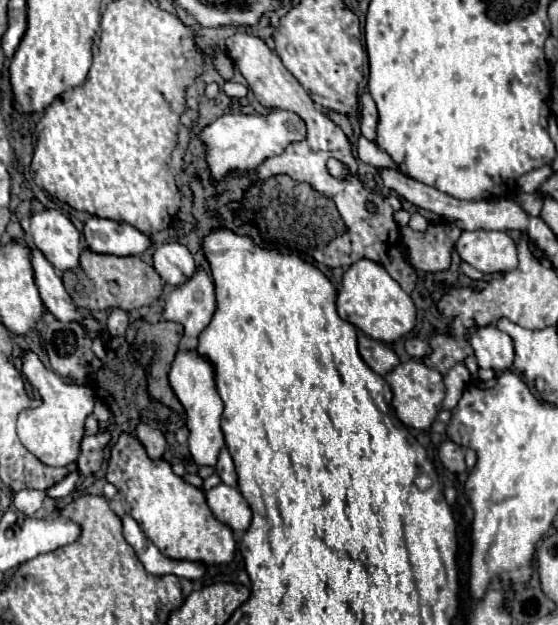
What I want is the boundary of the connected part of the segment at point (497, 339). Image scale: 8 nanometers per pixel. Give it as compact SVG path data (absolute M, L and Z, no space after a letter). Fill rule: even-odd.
M493 325L477 329L471 337L471 347L481 369L505 371L513 365L511 337Z

